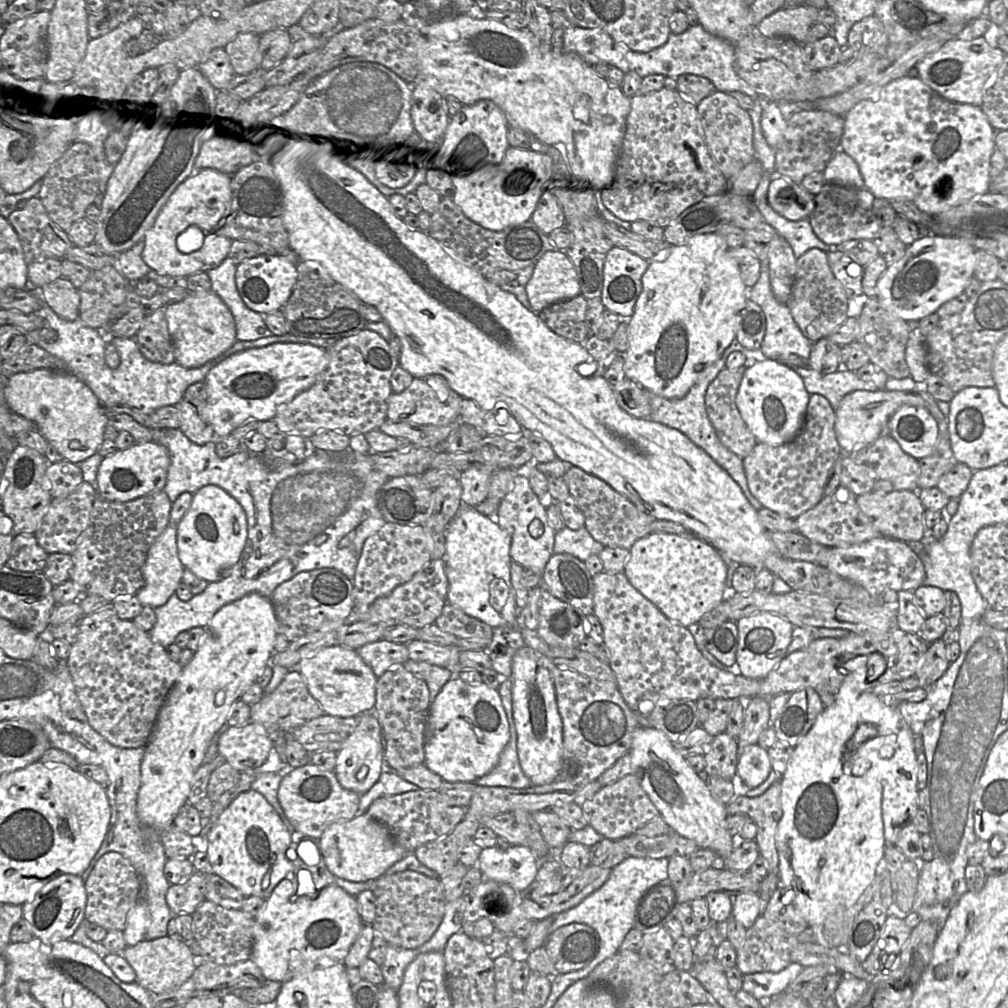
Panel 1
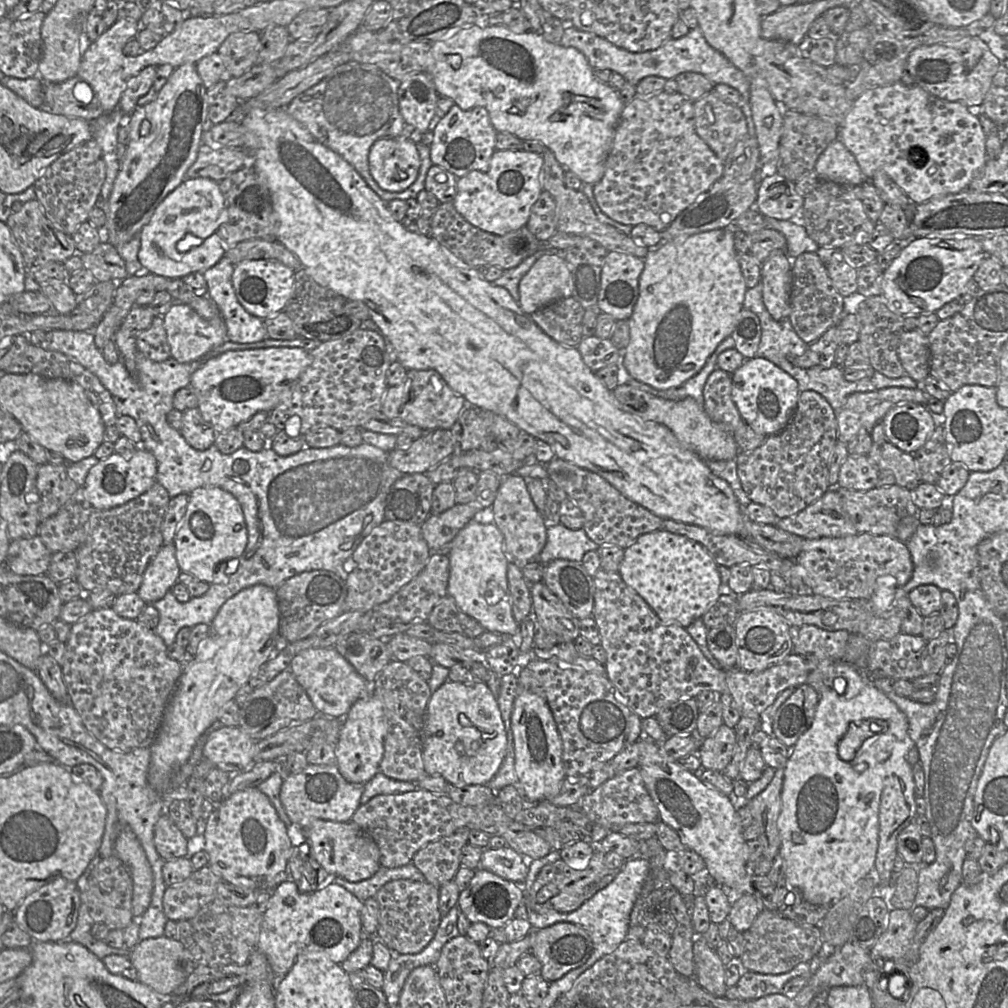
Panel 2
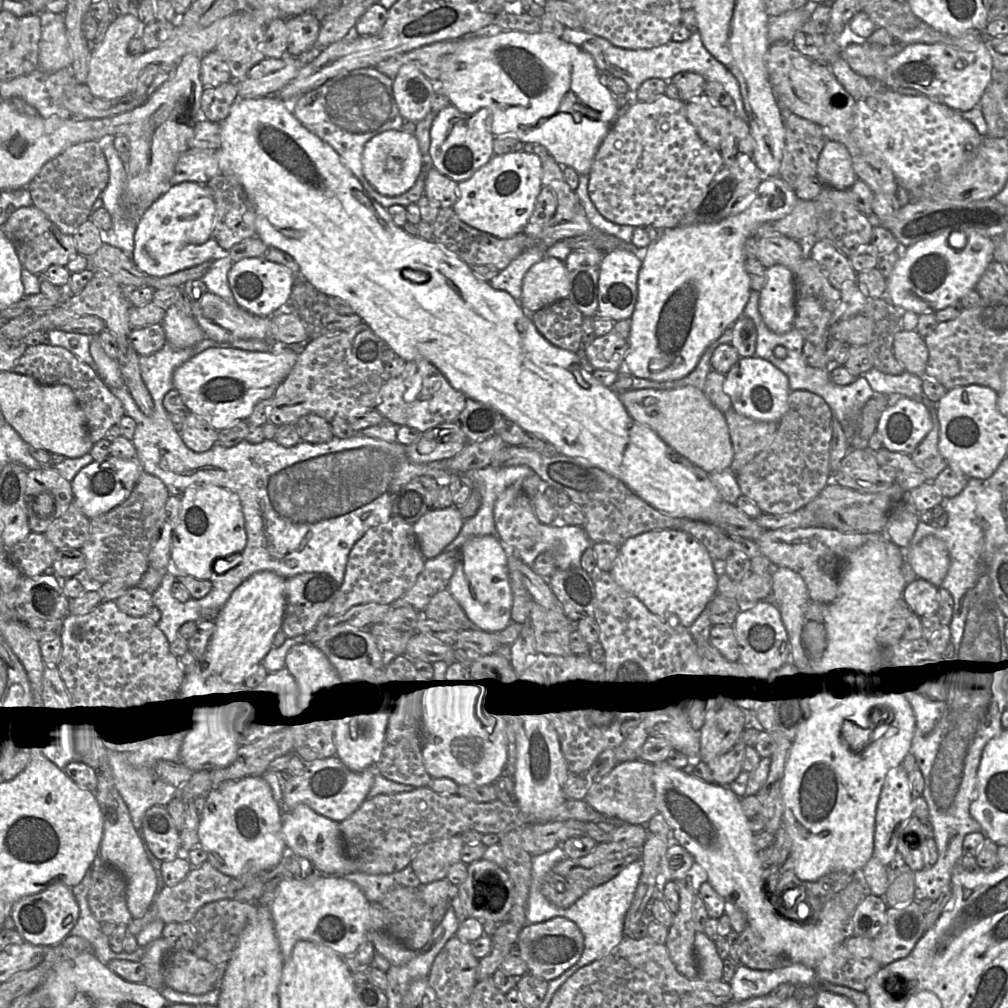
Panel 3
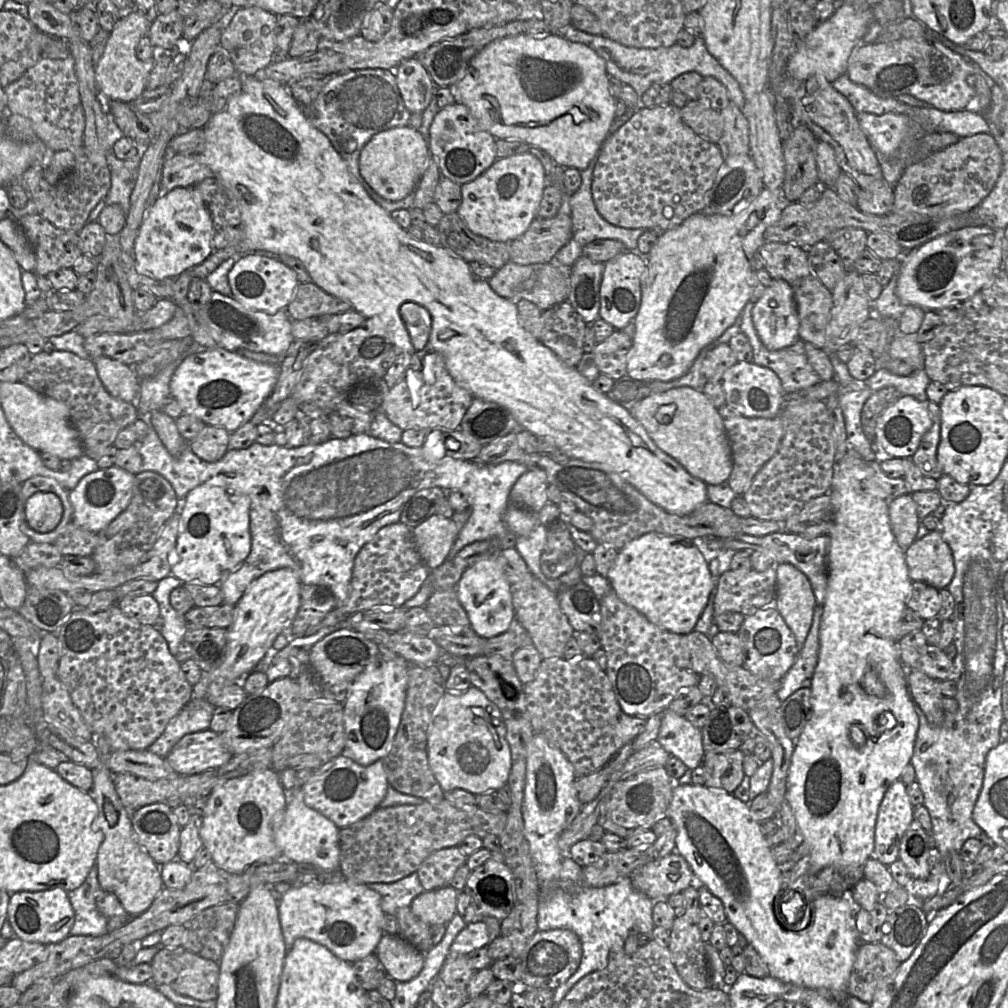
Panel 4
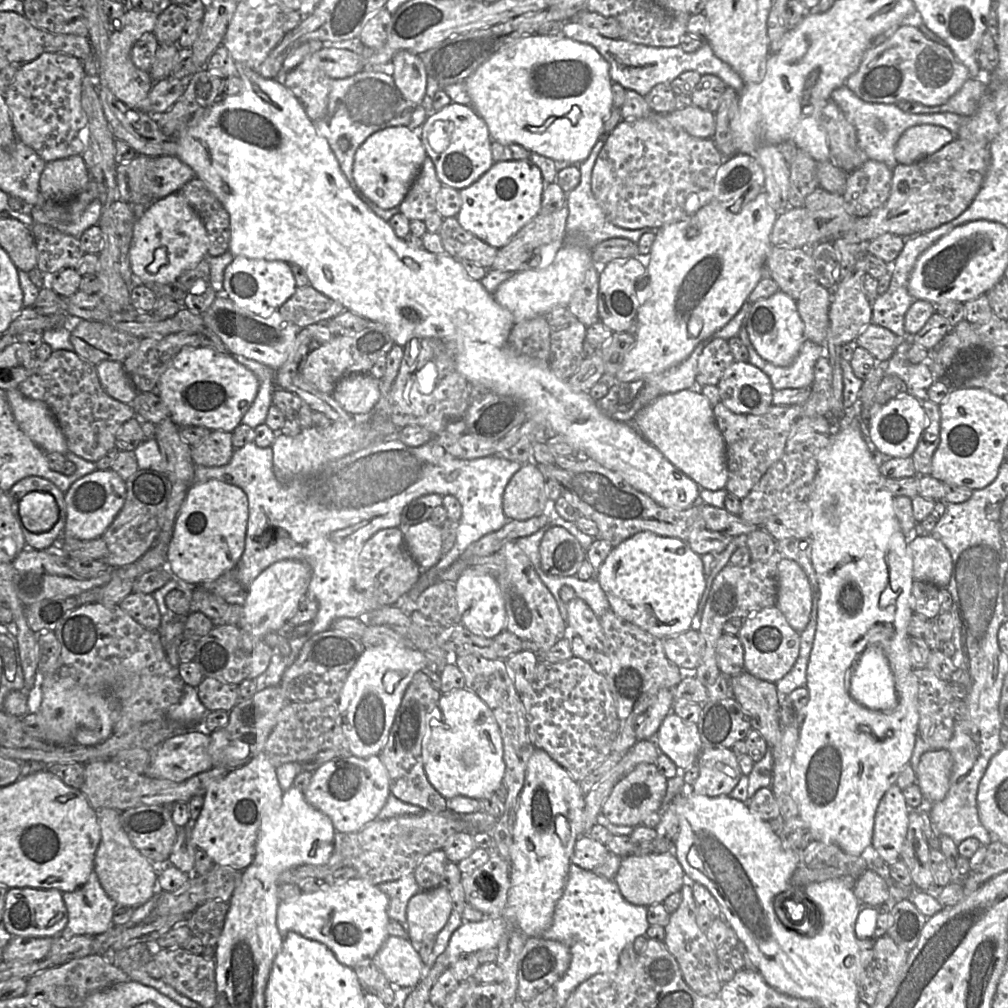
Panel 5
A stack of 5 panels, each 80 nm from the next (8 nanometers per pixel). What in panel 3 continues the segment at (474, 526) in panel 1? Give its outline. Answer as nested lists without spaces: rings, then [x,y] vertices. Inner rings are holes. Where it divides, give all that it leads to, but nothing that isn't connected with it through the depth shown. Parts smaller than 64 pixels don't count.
[[[493,535],[473,537],[460,548],[459,559],[447,588],[474,627],[481,631],[500,632],[512,621],[512,594],[507,566],[509,553],[498,536]]]

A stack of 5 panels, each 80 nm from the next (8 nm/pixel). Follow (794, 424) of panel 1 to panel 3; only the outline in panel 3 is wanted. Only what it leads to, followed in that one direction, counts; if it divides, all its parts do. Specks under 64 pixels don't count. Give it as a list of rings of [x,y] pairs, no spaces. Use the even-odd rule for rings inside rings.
[[[755,356],[739,358],[725,375],[723,391],[739,414],[757,421],[777,423],[787,411],[791,392],[788,377],[769,361]]]

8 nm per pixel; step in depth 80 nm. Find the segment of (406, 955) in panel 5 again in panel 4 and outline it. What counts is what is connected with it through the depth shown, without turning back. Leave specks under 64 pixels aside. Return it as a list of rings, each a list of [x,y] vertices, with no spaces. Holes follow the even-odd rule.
[[[384,933],[375,953],[386,975],[395,982],[415,978],[424,965],[424,954],[397,934]]]

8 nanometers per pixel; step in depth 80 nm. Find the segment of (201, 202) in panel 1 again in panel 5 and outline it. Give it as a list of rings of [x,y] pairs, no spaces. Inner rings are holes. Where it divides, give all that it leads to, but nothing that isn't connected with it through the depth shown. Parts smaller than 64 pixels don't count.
[[[175,192],[153,202],[136,220],[130,247],[131,270],[142,284],[171,283],[206,258],[207,251],[208,236],[202,220]]]

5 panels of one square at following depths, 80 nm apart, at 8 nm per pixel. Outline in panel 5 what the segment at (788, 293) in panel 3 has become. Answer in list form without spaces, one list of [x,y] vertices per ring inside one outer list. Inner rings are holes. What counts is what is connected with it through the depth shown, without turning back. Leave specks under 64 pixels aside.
[[[781,290],[751,305],[745,317],[745,327],[757,353],[764,360],[779,367],[786,367],[793,363],[805,340],[804,324],[800,318],[797,303]]]

